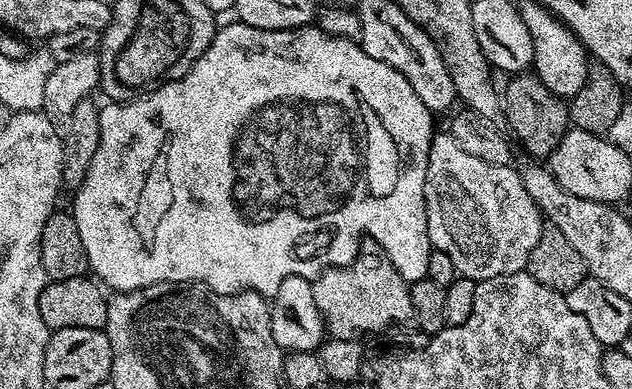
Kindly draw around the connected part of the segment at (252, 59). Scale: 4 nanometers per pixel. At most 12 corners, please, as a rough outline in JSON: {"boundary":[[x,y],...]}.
{"boundary":[[231,21],[100,110],[111,292],[270,297],[432,248],[436,115],[317,25]]}

